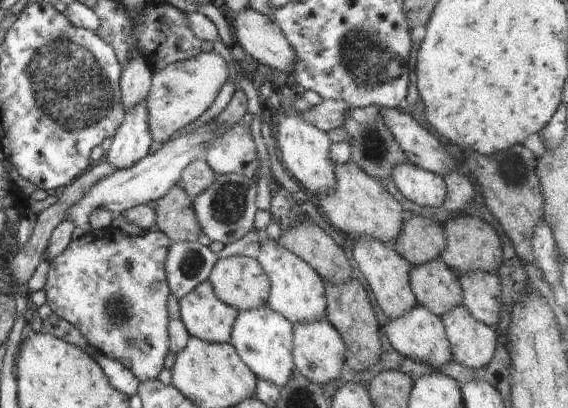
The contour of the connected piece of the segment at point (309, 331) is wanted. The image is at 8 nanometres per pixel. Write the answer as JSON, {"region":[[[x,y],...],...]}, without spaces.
{"region":[[[328,320],[320,322],[300,322],[293,324],[292,358],[295,368],[302,376],[306,376],[314,385],[328,384],[338,378],[346,369],[345,348],[341,334]]]}

